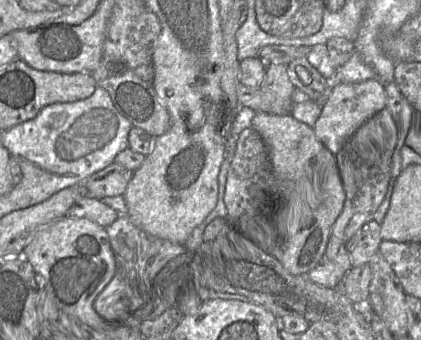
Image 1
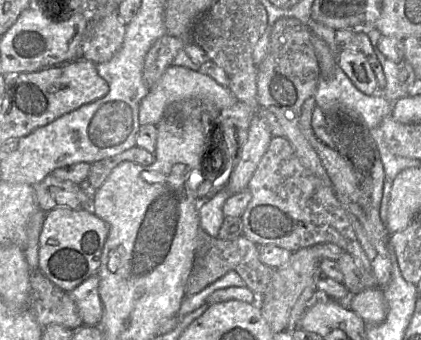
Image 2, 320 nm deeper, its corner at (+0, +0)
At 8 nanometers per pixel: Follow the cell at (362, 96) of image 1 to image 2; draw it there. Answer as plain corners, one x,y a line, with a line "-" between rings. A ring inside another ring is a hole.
360,50
340,51
337,56
337,64
359,91
367,96
378,92
374,71

